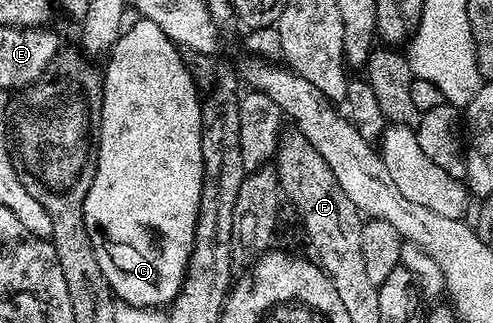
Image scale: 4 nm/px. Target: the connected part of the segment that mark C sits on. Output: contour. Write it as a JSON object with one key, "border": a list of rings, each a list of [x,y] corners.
{"border":[[[136,19],[121,32],[120,40],[114,46],[114,54],[109,60],[111,66],[110,90],[108,107],[104,112],[104,134],[100,137],[100,146],[96,148],[96,174],[94,183],[84,200],[84,226],[90,235],[90,243],[94,247],[94,255],[98,255],[98,263],[102,266],[102,275],[110,283],[112,292],[125,305],[142,305],[145,307],[168,307],[178,295],[178,291],[184,282],[184,272],[188,266],[188,260],[194,247],[194,235],[196,234],[196,220],[198,209],[202,199],[202,179],[204,178],[204,164],[202,163],[202,104],[201,90],[196,88],[194,79],[184,62],[183,52],[176,42],[158,27],[158,23]]]}

